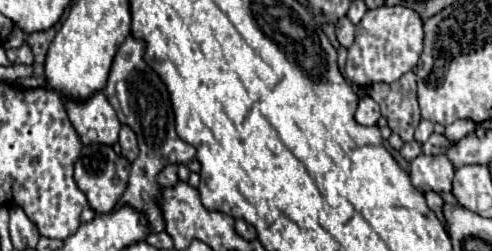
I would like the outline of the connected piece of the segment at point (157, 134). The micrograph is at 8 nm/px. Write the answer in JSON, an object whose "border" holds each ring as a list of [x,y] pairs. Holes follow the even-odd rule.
{"border":[[[130,34],[114,56],[112,70],[110,70],[110,76],[108,76],[108,84],[104,88],[110,104],[118,110],[118,120],[134,130],[134,134],[138,138],[138,148],[140,148],[138,158],[130,166],[130,180],[128,180],[126,192],[122,194],[122,198],[118,200],[114,210],[118,210],[122,206],[130,206],[136,212],[142,212],[146,216],[150,232],[162,232],[164,230],[164,216],[162,216],[162,204],[160,204],[162,202],[162,188],[158,184],[158,172],[162,168],[166,168],[166,164],[188,166],[192,160],[196,160],[196,148],[178,138],[170,94],[166,90],[166,84],[162,82],[162,78],[146,64],[144,52],[146,52],[144,40],[134,38]],[[118,82],[126,82],[126,86],[128,86],[130,112],[126,112],[126,114],[122,112],[120,102],[116,98],[114,88],[116,88]],[[168,110],[170,110],[170,114],[168,114]]]}

